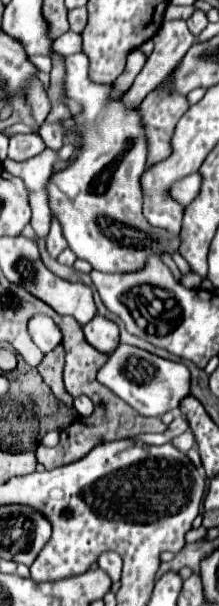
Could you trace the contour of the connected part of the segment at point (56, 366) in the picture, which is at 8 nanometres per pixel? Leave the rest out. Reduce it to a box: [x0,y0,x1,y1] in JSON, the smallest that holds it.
[38,347,72,407]

